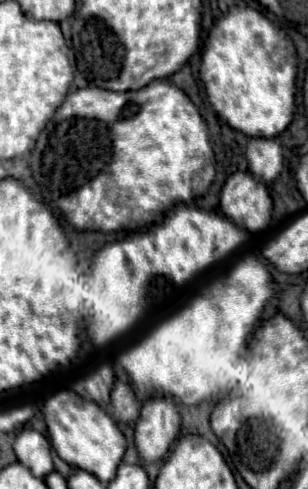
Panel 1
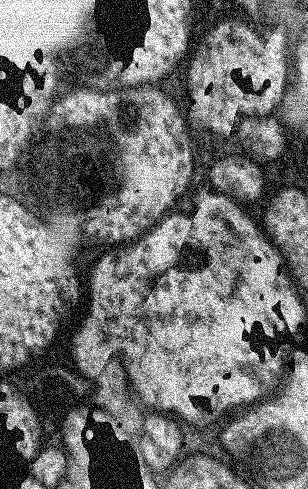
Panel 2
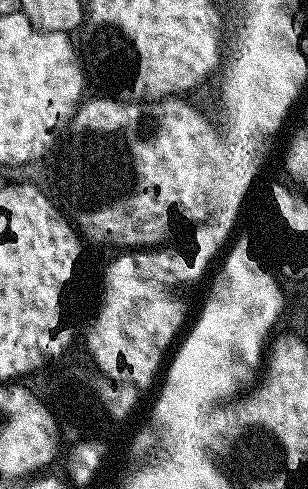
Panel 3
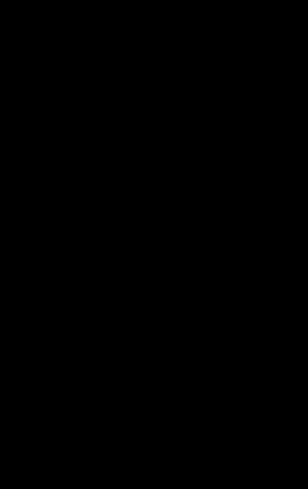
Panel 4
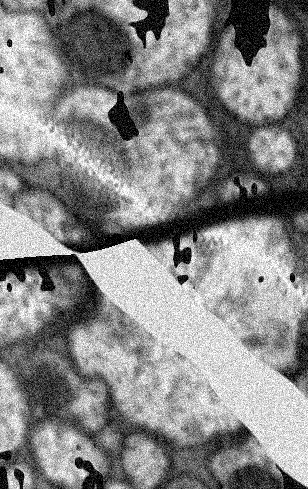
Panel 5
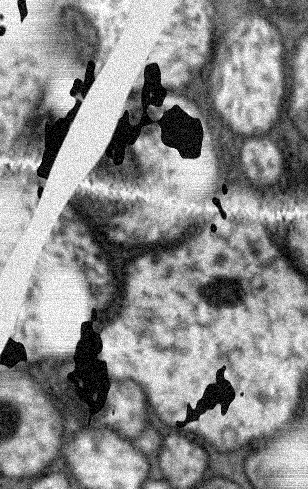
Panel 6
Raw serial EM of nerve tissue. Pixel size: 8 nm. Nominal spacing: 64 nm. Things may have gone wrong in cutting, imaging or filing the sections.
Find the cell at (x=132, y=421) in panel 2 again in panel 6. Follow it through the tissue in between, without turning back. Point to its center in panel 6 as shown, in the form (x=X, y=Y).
(x=150, y=442)

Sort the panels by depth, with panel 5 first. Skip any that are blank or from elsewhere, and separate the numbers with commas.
5, 6, 2, 3, 1

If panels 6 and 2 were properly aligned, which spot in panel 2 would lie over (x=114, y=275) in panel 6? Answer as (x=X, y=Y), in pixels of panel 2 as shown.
(x=82, y=281)

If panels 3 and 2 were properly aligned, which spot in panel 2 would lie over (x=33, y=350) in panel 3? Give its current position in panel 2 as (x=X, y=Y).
(x=18, y=344)

